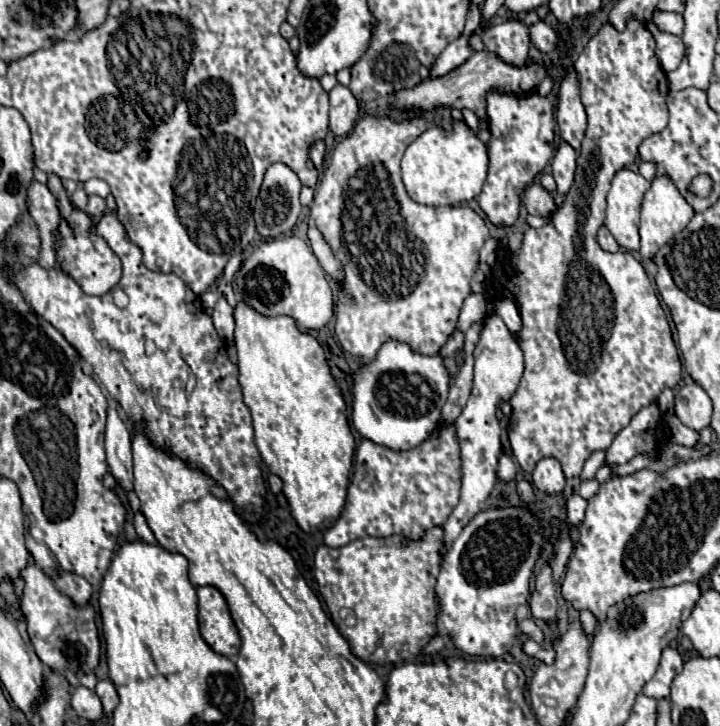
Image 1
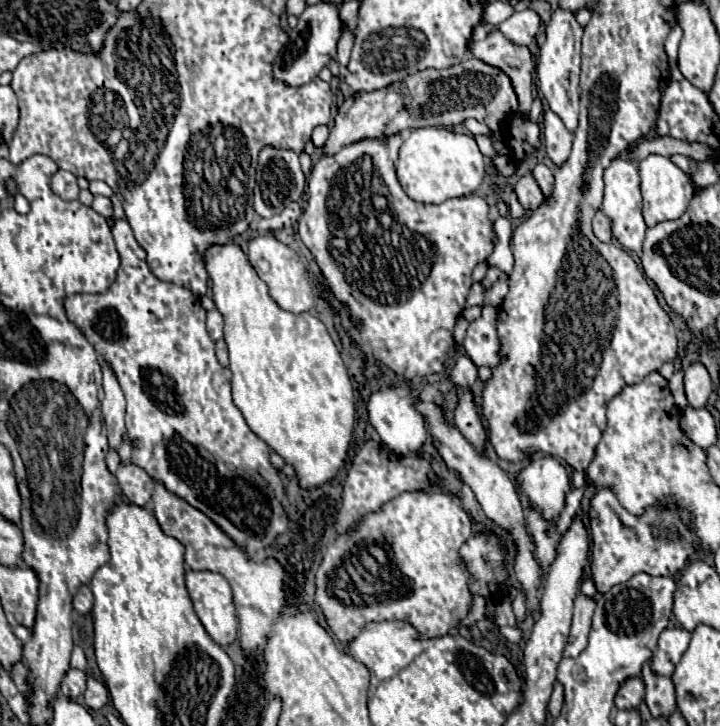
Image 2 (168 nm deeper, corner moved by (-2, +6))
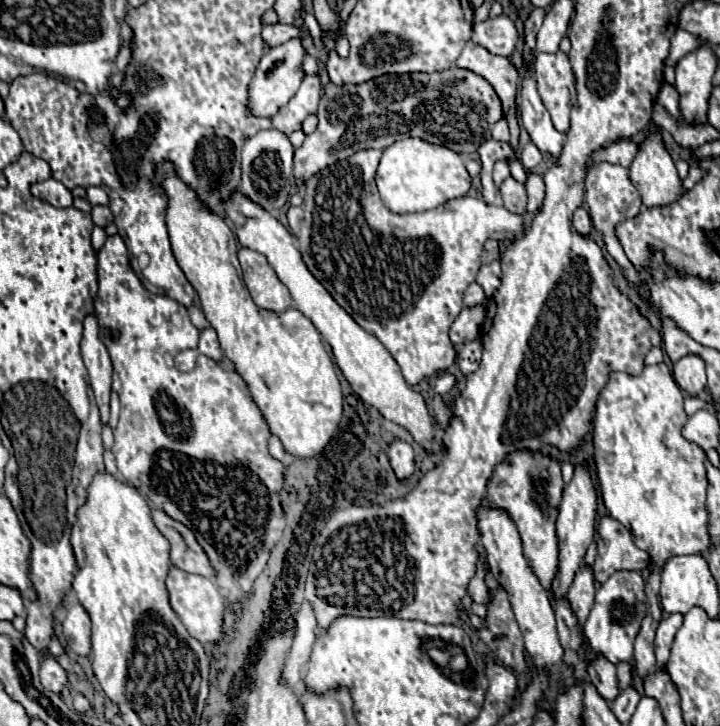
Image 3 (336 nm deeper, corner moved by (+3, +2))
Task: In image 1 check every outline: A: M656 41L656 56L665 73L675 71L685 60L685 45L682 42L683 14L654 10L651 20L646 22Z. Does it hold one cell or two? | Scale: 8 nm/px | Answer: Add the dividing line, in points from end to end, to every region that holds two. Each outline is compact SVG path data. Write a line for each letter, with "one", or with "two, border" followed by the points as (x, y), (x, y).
A: two, border (651, 19), (661, 30), (672, 32), (680, 37)

